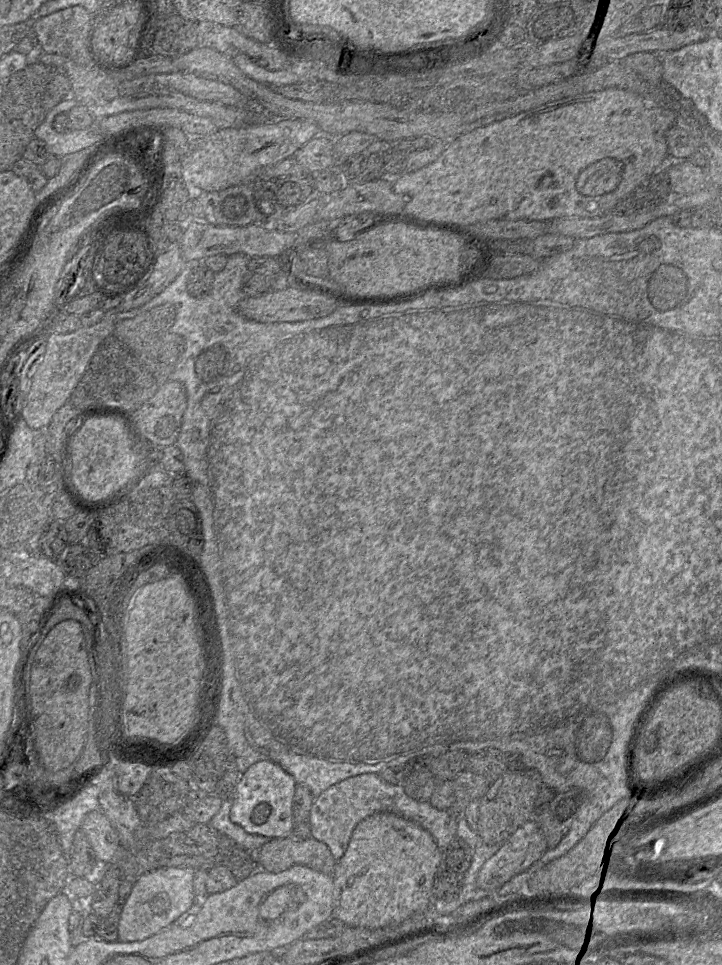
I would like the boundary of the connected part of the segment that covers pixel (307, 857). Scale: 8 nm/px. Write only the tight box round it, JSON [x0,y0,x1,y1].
[250,837,336,878]

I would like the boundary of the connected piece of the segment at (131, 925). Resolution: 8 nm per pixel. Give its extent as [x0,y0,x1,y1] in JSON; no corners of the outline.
[118,867,196,942]

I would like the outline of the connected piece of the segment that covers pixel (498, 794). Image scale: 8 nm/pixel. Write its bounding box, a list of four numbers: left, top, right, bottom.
[478,768,543,843]

